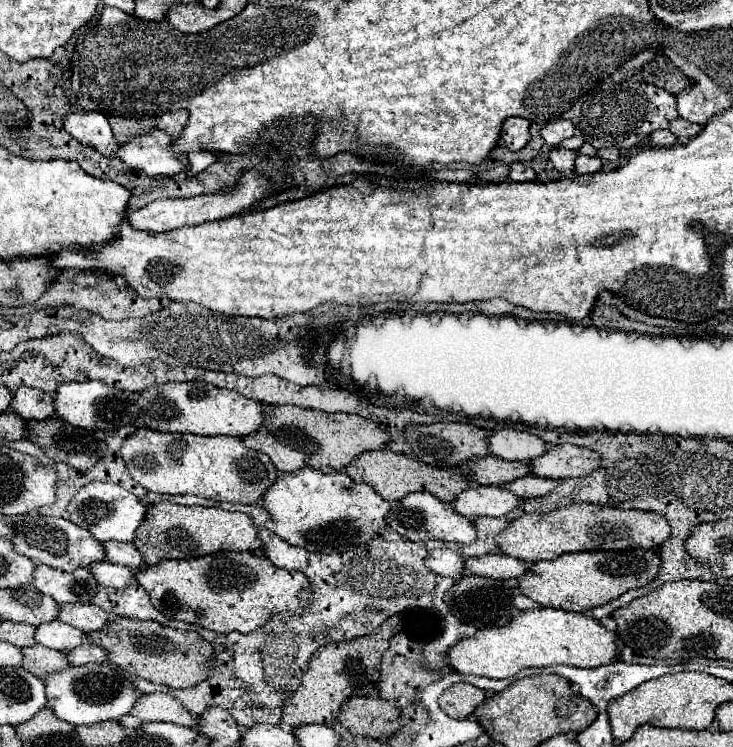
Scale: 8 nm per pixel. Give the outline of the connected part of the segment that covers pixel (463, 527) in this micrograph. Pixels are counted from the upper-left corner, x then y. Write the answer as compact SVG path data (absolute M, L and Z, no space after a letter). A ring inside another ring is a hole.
M428 491L410 493L402 497L400 501L392 503L386 515L386 525L410 541L438 539L438 541L454 541L454 543L472 543L476 539L476 529L474 529L472 519L456 513L450 503L436 499Z

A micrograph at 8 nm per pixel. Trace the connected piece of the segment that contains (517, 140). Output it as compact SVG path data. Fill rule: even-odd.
M522 117L506 119L502 123L500 137L510 151L520 151L530 141L530 121L526 121Z

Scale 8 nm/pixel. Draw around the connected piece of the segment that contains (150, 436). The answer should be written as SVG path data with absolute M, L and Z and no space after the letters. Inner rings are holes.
M138 429L122 443L120 455L130 471L130 477L154 493L168 495L200 495L230 503L258 503L264 491L278 477L272 461L258 451L252 451L234 437L202 437L182 433L162 433L152 429Z

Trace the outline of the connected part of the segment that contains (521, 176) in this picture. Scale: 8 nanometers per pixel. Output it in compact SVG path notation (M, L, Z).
M512 163L510 165L510 179L512 181L536 181L536 173L522 163Z

